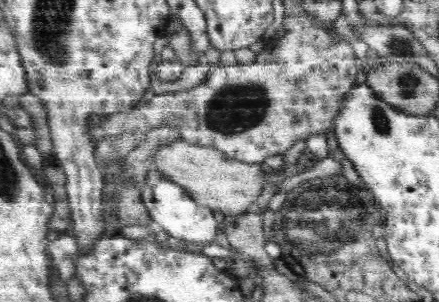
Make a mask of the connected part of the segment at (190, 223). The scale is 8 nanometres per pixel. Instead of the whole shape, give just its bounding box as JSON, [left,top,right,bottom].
[142,169,217,243]

